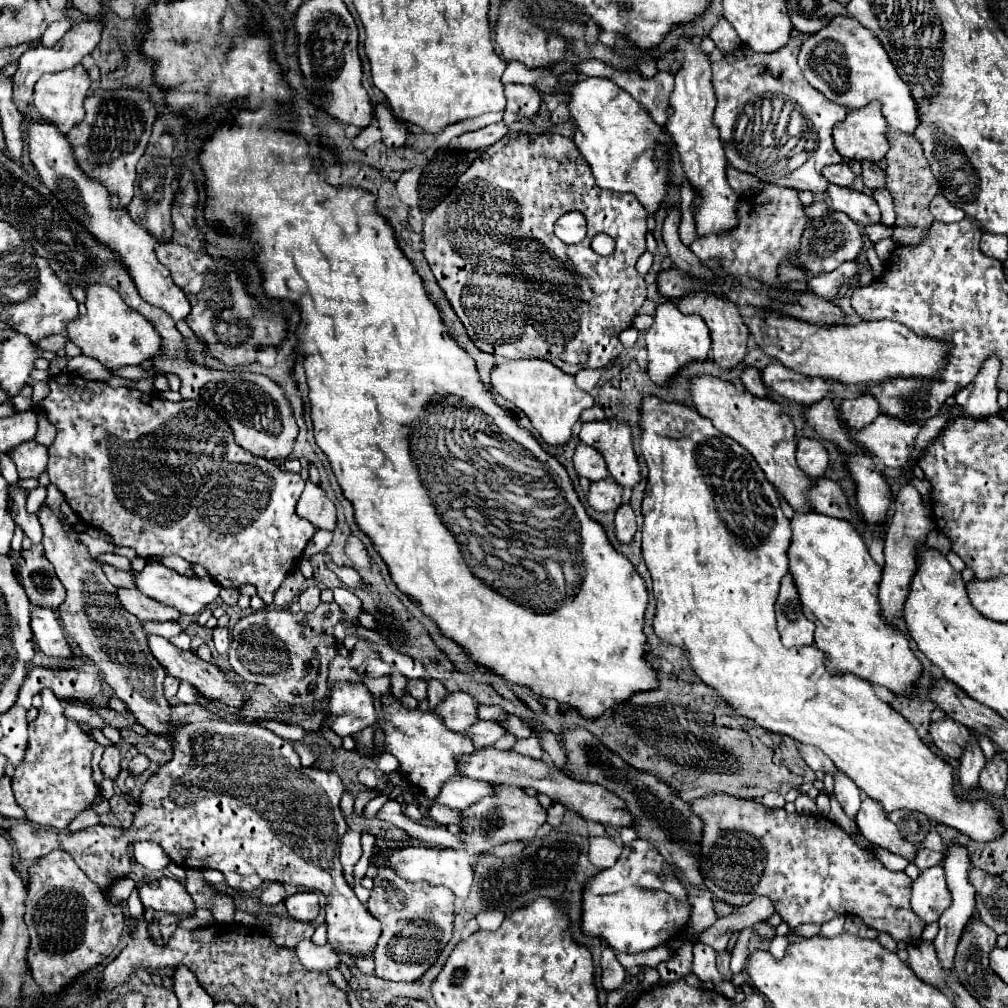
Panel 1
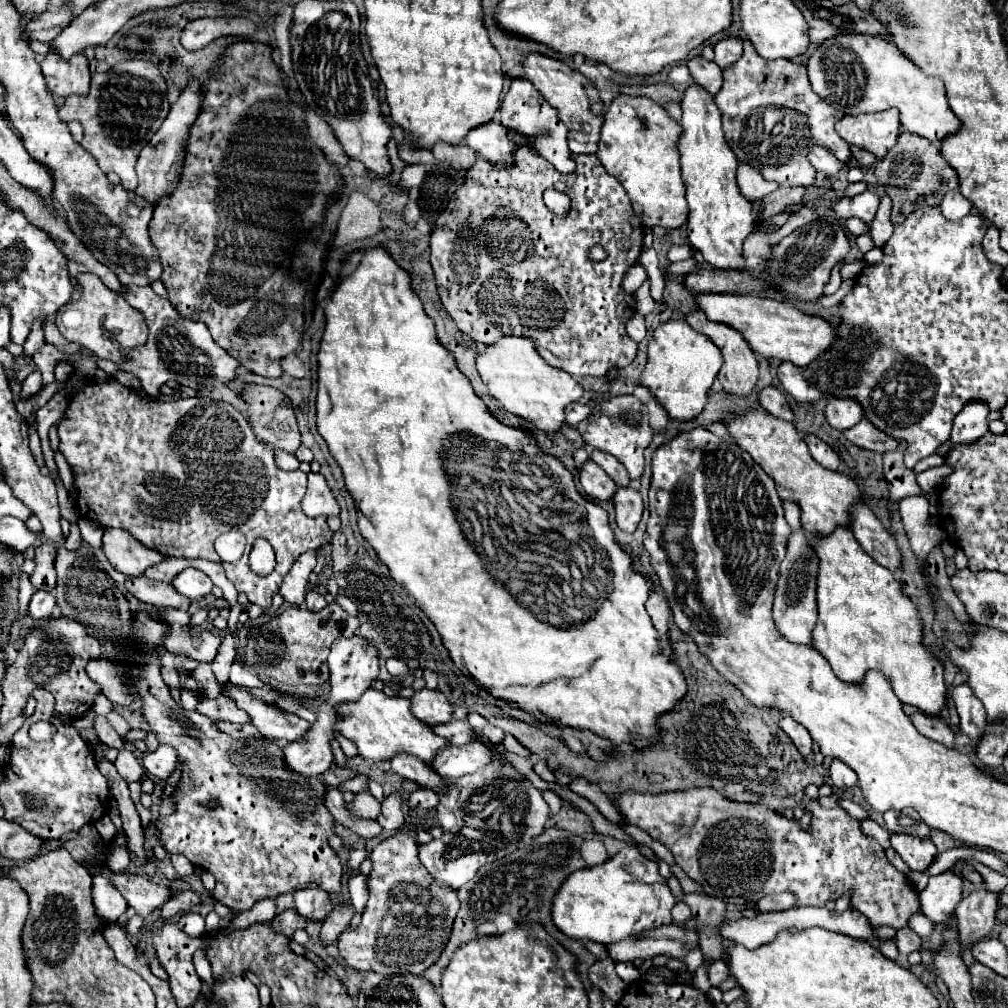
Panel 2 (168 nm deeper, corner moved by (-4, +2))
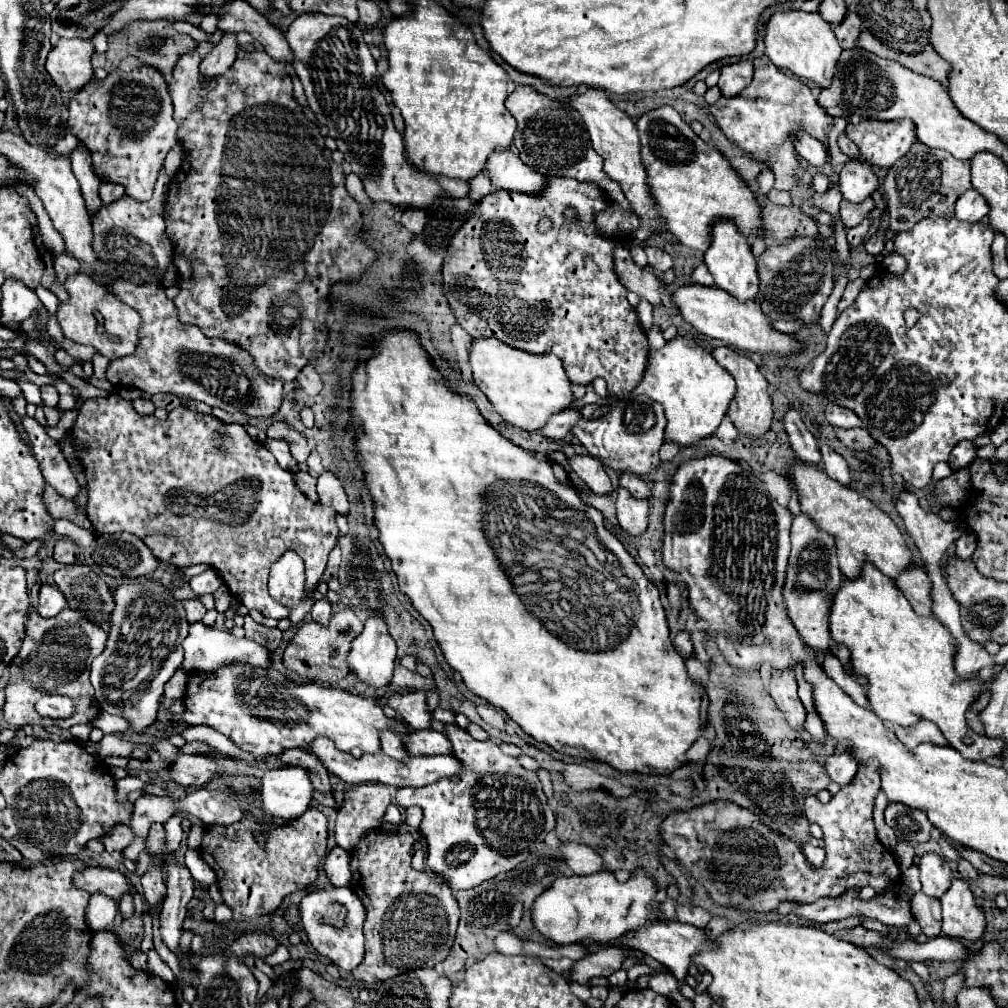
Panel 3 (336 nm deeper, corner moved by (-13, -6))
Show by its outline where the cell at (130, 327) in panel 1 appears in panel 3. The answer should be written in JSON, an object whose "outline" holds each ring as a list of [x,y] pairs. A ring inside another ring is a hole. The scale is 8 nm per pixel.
{"outline":[[[86,273],[70,275],[68,281],[64,283],[64,287],[70,293],[70,301],[60,303],[58,323],[60,323],[66,339],[70,339],[74,343],[96,347],[96,351],[102,353],[108,361],[136,353],[136,345],[140,341],[138,329],[142,323],[142,317],[138,311],[124,305],[112,291],[106,289],[106,285],[102,285],[100,281],[96,281],[94,277],[90,277]],[[110,335],[118,335],[120,343],[112,343]]]}

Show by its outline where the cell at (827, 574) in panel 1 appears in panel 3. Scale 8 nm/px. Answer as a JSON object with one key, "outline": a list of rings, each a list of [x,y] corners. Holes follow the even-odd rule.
{"outline":[[[872,563],[862,565],[860,577],[844,579],[830,603],[828,623],[832,641],[848,647],[854,673],[866,679],[870,709],[880,719],[898,725],[928,719],[938,725],[954,749],[972,761],[984,761],[1004,751],[1000,739],[978,735],[966,725],[964,713],[982,693],[982,681],[962,683],[956,677],[950,633],[936,619],[916,615],[894,581]]]}

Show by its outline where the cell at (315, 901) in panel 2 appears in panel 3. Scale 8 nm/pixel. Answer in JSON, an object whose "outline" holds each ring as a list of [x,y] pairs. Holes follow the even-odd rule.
{"outline":[[[340,887],[340,889],[312,891],[312,893],[302,897],[300,915],[302,915],[302,925],[304,925],[304,931],[308,935],[308,941],[312,943],[312,947],[318,953],[326,955],[332,963],[336,963],[344,971],[352,971],[354,967],[360,965],[360,961],[364,957],[364,933],[362,933],[362,927],[364,927],[364,919],[366,919],[366,909],[364,909],[362,901],[358,899],[358,895],[354,893],[354,889]],[[332,905],[340,905],[346,911],[342,927],[334,927],[334,925],[324,923],[324,913]]]}

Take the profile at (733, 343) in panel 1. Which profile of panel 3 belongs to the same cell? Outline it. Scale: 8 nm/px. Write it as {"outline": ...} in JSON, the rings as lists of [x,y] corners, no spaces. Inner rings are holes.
{"outline":[[[716,347],[712,351],[714,359],[726,367],[726,371],[730,371],[736,379],[736,395],[730,403],[730,419],[734,423],[734,427],[742,433],[742,435],[748,435],[748,437],[760,437],[762,433],[766,433],[770,429],[770,423],[772,423],[772,401],[770,401],[770,393],[768,393],[768,381],[764,379],[764,375],[758,371],[756,363],[750,361],[748,357],[744,357],[742,353],[738,351],[732,351],[730,347]]]}

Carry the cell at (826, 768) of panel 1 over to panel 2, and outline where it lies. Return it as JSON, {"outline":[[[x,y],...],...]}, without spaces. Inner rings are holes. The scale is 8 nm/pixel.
{"outline":[[[781,711],[777,713],[777,723],[791,737],[791,741],[795,743],[799,753],[803,757],[807,757],[811,753],[811,735],[809,735],[809,731],[805,727],[797,725],[793,719],[789,719],[789,715],[781,715]]]}

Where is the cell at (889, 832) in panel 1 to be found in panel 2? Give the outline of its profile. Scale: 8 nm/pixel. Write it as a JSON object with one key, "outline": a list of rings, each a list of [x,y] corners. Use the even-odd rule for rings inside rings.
{"outline":[[[893,833],[891,845],[913,871],[927,871],[933,859],[937,857],[937,847],[931,839]]]}

